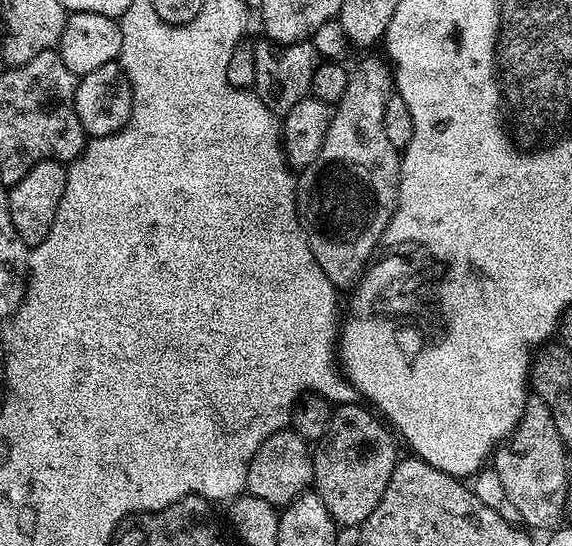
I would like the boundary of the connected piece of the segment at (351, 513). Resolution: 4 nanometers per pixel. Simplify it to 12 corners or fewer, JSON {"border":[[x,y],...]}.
{"border":[[356,402],[313,448],[336,525],[373,514],[397,463],[392,429]]}

